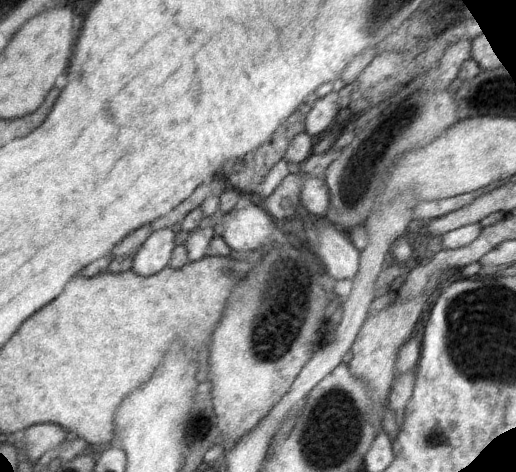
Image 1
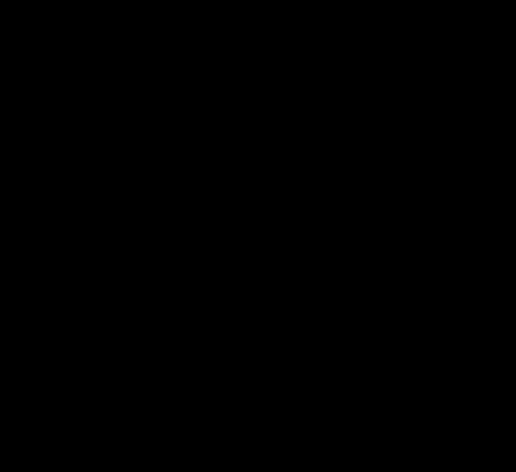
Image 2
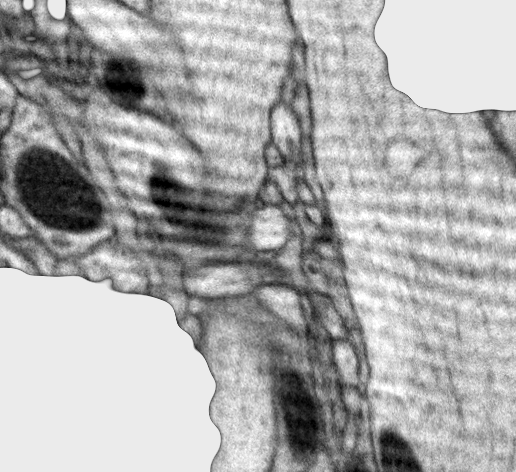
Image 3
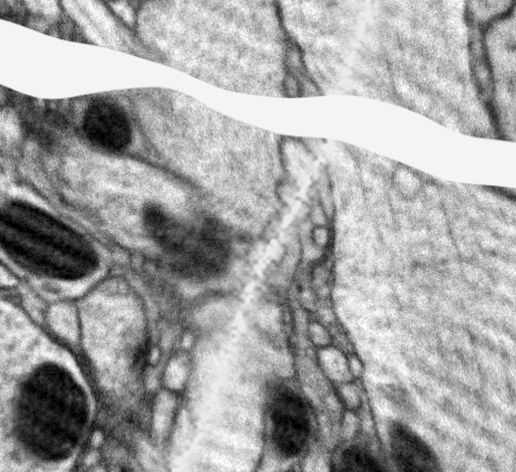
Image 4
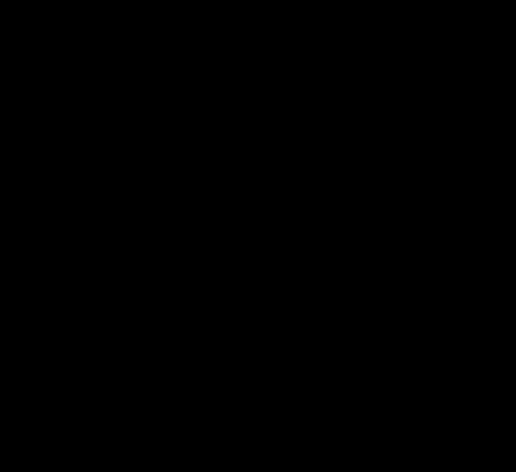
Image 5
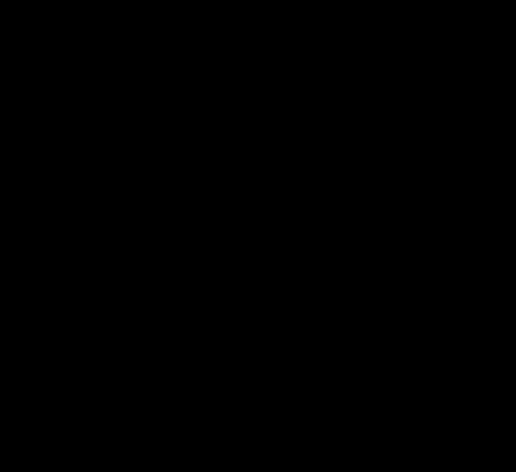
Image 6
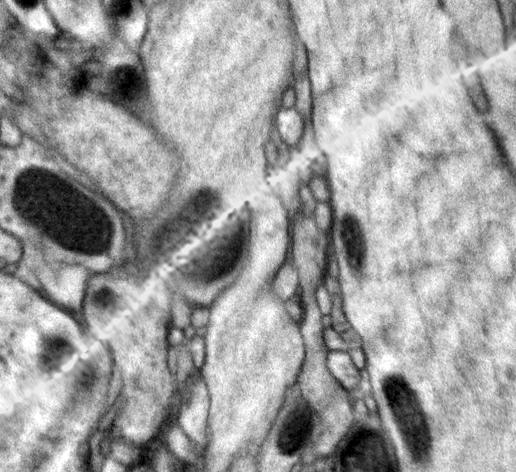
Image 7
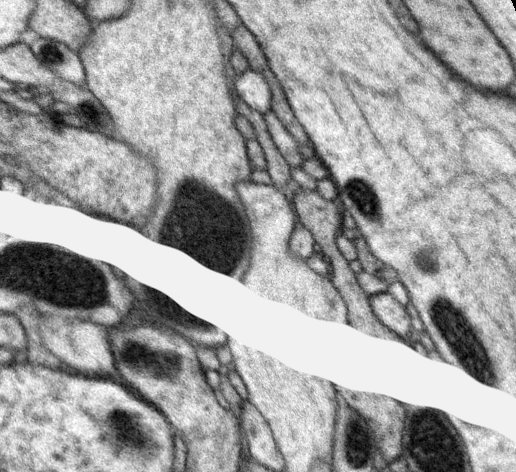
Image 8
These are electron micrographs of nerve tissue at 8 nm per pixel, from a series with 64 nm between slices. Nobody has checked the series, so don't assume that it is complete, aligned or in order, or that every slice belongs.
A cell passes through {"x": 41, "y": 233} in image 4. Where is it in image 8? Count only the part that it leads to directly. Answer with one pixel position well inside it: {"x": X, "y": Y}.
{"x": 12, "y": 272}

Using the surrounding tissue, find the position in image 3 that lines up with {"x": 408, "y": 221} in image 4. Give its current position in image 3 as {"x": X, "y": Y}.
{"x": 404, "y": 205}

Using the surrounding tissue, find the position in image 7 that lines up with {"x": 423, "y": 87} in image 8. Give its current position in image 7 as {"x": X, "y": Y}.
{"x": 466, "y": 164}

